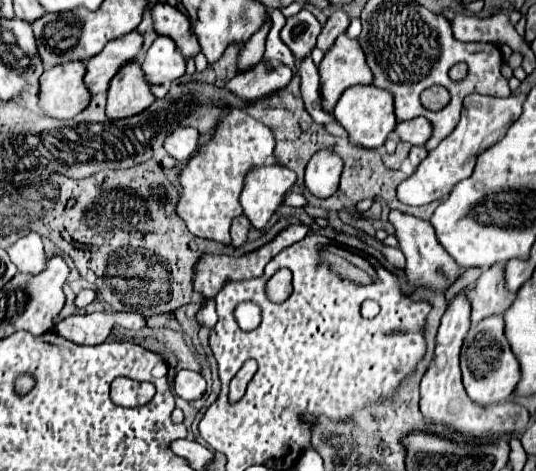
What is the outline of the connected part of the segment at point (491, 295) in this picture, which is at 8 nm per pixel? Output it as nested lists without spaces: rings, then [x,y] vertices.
[[[494,264],[476,280],[476,286],[470,294],[470,320],[480,322],[490,314],[504,314],[514,298],[516,294],[512,294],[504,284],[504,266]]]

